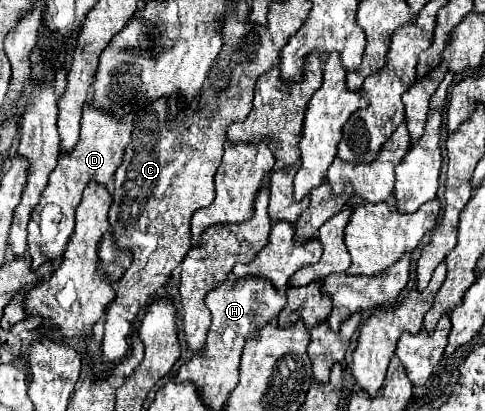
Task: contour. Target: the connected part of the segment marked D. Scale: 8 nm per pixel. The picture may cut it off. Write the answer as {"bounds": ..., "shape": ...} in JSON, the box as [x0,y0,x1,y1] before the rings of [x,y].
{"bounds":[29,103,131,269],"shape":[[[85,103],[83,119],[81,119],[81,137],[75,145],[73,153],[65,153],[65,157],[59,157],[57,169],[49,175],[49,185],[45,187],[39,205],[31,213],[29,221],[29,257],[31,257],[31,269],[39,269],[47,261],[61,259],[69,239],[73,237],[75,229],[75,209],[81,201],[83,189],[89,185],[89,181],[95,181],[97,185],[107,187],[121,165],[125,157],[125,147],[131,141],[131,115],[119,123],[111,115],[103,113],[101,109],[95,109],[93,103]]]}

